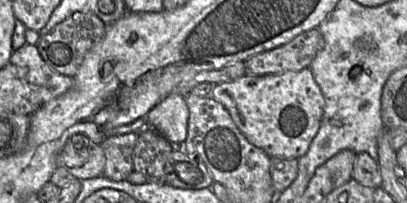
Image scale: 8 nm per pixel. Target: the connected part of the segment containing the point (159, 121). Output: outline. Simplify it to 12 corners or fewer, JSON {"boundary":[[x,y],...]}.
{"boundary":[[172,92],[146,115],[174,146],[187,136],[185,95]]}

